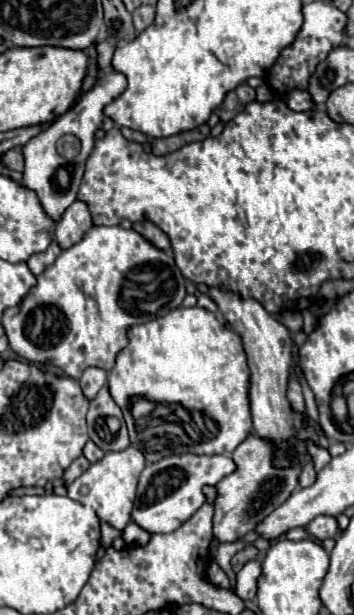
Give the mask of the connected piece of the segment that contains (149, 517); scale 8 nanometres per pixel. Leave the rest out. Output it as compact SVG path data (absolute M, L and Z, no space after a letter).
M171 455L157 463L147 463L139 477L133 521L149 533L171 533L181 527L205 501L203 487L217 485L237 469L229 455Z

